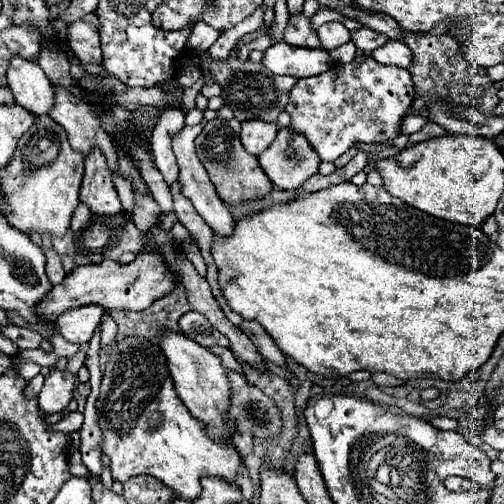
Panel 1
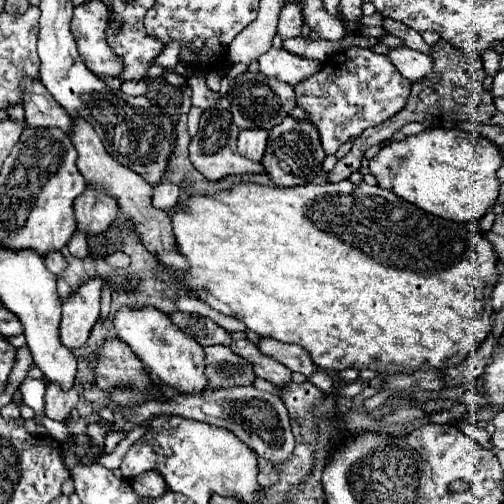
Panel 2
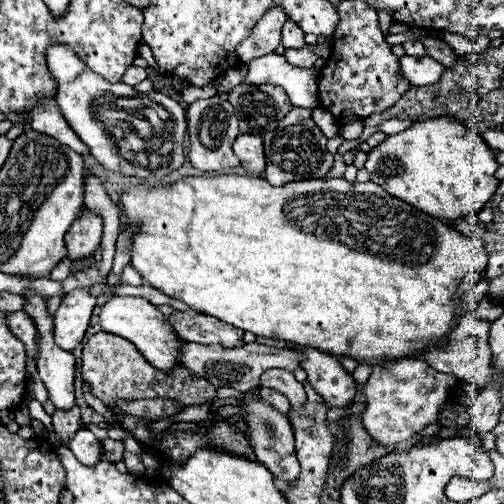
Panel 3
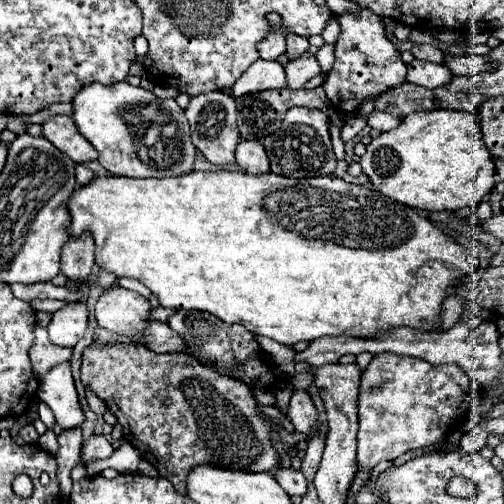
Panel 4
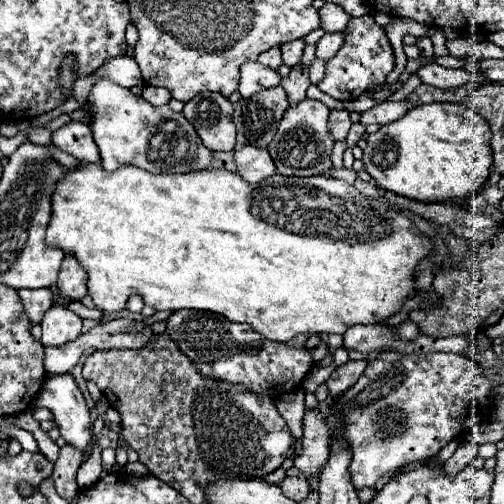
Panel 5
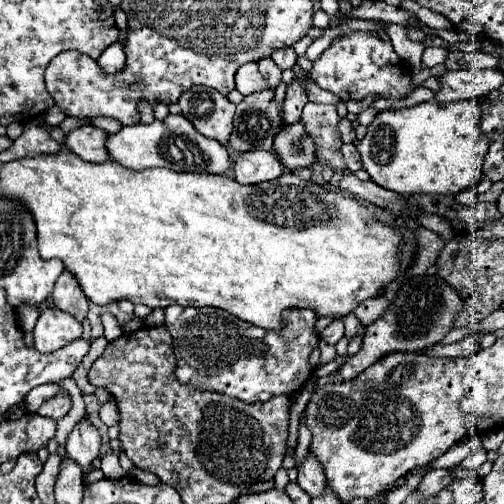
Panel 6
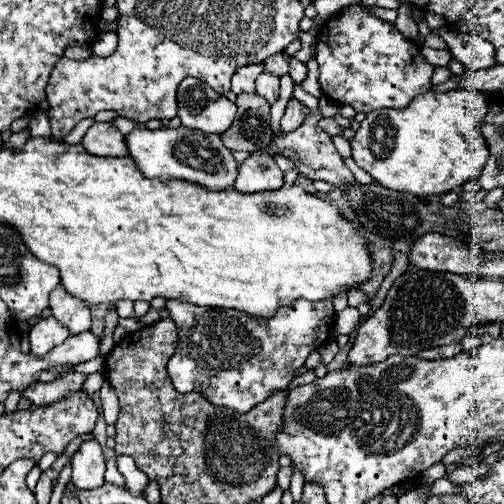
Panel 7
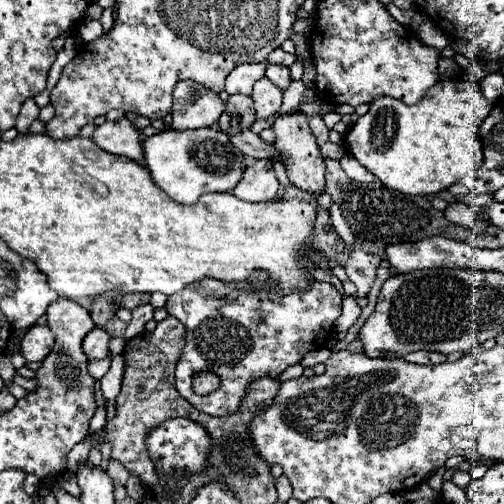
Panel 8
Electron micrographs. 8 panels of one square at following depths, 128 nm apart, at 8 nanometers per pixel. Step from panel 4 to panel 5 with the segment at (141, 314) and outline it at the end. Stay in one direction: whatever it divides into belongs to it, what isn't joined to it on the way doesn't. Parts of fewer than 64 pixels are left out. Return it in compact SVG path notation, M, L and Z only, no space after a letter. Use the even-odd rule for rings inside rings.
M80 164L78 168L74 170L66 170L64 176L58 180L54 192L52 192L52 216L50 216L50 222L48 222L48 230L46 230L46 244L50 248L60 248L62 252L74 256L80 266L86 270L88 274L88 294L92 296L94 304L98 310L102 312L118 312L118 310L124 310L126 308L126 300L132 296L132 294L140 294L144 304L156 308L156 310L180 310L180 308L194 308L194 310L210 310L210 312L218 312L218 314L224 314L228 320L232 322L246 322L250 324L256 332L260 332L264 338L268 340L276 340L276 342L288 342L292 336L300 334L300 332L306 332L306 334L342 334L348 326L354 326L354 324L374 324L378 320L384 320L388 318L390 314L394 314L396 310L400 310L400 306L404 304L404 300L412 294L414 290L414 268L416 264L426 256L426 250L430 250L430 242L426 236L422 236L418 232L418 228L402 214L398 212L396 216L396 210L390 208L388 202L384 202L382 198L366 198L362 196L352 184L346 184L344 180L336 180L336 178L330 178L330 176L310 176L310 178L288 178L288 176L282 176L282 174L272 174L268 180L262 180L258 182L256 186L254 184L248 184L246 180L242 180L240 174L232 174L228 170L200 170L200 172L188 172L188 174L152 174L152 172L146 172L142 168L136 168L136 166L124 166L124 168L118 168L114 172L106 172L100 164Z

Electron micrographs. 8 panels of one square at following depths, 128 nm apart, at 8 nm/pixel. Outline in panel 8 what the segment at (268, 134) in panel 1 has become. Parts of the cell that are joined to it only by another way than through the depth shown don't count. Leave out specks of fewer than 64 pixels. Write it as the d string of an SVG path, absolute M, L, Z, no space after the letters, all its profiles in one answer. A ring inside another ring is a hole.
M256 160L246 170L242 180L236 184L232 194L248 202L274 202L280 198L280 184L274 176L272 164L268 160Z

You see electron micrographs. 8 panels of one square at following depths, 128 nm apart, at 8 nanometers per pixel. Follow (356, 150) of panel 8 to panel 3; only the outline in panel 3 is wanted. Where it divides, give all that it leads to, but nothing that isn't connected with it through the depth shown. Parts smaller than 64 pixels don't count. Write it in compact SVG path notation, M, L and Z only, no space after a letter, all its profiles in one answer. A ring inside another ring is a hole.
M430 118L424 122L414 122L404 132L390 134L382 144L372 148L366 160L366 170L374 184L380 184L388 194L440 220L456 220L460 216L480 212L498 188L498 180L494 176L496 168L498 164L494 150L484 142L484 138L452 118Z

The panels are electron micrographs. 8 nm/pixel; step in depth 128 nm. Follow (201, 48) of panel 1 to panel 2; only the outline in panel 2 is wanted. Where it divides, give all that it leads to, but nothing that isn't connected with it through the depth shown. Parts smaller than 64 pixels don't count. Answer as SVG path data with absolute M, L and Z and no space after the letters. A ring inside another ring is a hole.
M172 44L170 46L170 52L168 50L164 50L156 60L154 60L154 64L160 64L160 66L174 68L174 66L178 62L178 44Z

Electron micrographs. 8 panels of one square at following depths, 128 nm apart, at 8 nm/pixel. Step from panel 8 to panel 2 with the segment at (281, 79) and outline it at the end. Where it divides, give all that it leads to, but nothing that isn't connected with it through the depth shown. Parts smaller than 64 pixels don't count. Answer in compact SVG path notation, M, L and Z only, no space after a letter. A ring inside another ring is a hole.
M290 2L288 6L284 6L284 12L280 14L280 20L278 20L278 36L282 40L296 38L296 36L300 36L302 26L304 26L304 22L300 16L300 4Z

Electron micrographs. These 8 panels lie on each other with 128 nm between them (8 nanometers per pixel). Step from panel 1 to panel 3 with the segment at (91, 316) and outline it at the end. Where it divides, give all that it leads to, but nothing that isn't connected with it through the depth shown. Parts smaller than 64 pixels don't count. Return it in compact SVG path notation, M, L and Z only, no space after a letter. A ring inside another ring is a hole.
M86 176L84 178L84 206L88 210L94 210L104 220L104 234L102 234L100 250L102 250L102 262L100 262L100 274L110 272L114 252L116 252L116 240L120 234L120 222L118 222L118 206L108 198L102 182L98 176ZM80 288L80 298L70 298L70 294L60 304L54 316L54 342L62 350L74 350L90 324L96 298L88 294L86 288Z

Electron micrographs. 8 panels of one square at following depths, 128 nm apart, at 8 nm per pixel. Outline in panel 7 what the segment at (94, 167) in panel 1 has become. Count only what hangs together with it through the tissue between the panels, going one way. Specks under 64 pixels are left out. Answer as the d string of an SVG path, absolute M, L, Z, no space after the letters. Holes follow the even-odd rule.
M58 286L56 292L52 292L50 310L52 310L52 316L70 330L70 336L90 330L92 320L90 320L90 310L86 302L76 300L74 296L68 296L68 292L62 290L62 286Z

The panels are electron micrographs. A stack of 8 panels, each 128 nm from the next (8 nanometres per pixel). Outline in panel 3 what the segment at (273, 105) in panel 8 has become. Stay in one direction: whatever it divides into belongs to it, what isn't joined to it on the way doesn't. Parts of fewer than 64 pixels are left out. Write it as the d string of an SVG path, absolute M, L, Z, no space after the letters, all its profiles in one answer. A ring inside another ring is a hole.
M270 8L262 16L262 20L258 20L256 28L252 30L252 36L248 36L248 40L244 40L240 48L236 48L240 60L246 64L248 60L276 52L276 48L282 44L284 22L286 22L284 12L280 8Z

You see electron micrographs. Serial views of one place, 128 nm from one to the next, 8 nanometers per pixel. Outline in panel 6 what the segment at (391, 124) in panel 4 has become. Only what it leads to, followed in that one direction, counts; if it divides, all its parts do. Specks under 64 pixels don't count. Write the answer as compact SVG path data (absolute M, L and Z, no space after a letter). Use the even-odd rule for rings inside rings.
M418 86L416 92L408 100L404 100L404 104L396 104L396 108L406 108L406 106L414 106L418 102L428 102L428 100L434 100L434 96L436 96L436 92L428 92L428 88Z

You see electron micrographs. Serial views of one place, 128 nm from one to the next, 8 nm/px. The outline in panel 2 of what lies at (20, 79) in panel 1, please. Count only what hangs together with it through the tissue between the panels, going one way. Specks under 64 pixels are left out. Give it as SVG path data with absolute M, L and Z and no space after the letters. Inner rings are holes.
M24 80L24 110L26 122L34 128L60 128L66 136L72 134L72 118L38 80Z

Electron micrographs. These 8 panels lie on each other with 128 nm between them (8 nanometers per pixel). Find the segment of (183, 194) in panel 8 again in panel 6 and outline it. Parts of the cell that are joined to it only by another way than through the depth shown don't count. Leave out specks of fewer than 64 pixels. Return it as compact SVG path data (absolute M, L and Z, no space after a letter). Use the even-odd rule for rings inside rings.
M168 116L164 122L154 120L152 124L122 126L118 134L110 134L106 140L110 158L128 166L132 170L148 170L154 166L170 168L176 172L206 172L206 174L226 174L230 168L230 156L226 146L218 140L202 136L186 118ZM178 136L178 138L174 138ZM182 136L182 138L180 138ZM180 140L180 142L176 142Z

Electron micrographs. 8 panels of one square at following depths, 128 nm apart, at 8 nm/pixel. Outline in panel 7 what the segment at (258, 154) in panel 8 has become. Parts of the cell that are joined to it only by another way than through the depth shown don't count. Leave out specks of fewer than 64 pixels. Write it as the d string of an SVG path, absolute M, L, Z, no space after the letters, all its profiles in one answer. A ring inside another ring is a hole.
M295 84L294 98L298 98L302 104L306 104L306 106L310 108L308 118L304 120L304 124L302 124L296 132L288 134L288 136L276 136L276 138L272 138L270 144L264 148L264 152L270 154L270 156L274 156L274 154L284 154L284 156L288 156L288 158L296 164L298 172L300 172L302 176L306 176L308 180L324 180L324 182L328 182L328 184L336 184L336 186L344 186L344 182L352 182L352 184L356 184L354 176L352 176L350 170L344 166L344 162L342 162L338 150L334 148L332 138L330 138L326 132L322 132L322 130L316 128L316 122L322 118L322 116L316 112L318 98L306 94L301 84Z

